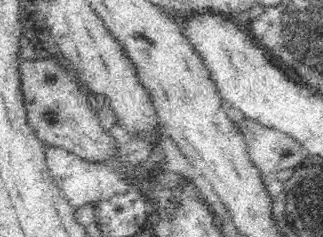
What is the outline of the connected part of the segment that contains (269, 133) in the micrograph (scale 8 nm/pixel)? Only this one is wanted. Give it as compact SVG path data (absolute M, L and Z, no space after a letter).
M245 117L237 124L244 135L246 149L253 165L258 168L262 180L269 173L275 174L287 168L296 170L306 157L303 146L286 133L262 126L258 121Z

